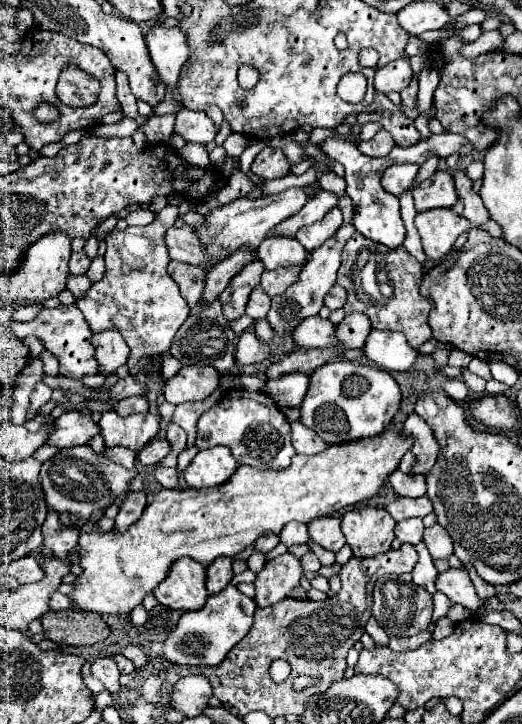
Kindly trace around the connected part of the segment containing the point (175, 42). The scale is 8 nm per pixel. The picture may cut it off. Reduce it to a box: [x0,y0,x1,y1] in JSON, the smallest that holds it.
[146,27,188,91]

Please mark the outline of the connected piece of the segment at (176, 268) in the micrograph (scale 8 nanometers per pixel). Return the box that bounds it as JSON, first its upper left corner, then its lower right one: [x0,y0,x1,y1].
[168,261,204,309]

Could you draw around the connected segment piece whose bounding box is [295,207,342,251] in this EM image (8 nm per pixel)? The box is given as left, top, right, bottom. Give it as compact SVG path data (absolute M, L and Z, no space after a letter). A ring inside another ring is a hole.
M334 207L318 223L299 229L295 238L306 247L306 251L312 251L320 247L328 237L332 237L340 225L342 225L342 211Z

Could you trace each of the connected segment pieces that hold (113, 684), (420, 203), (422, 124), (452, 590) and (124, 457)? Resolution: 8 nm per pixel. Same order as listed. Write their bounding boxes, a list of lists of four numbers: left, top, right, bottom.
[[92,657,120,693],[414,171,456,213],[414,106,435,137],[436,569,482,611],[104,447,136,469]]

